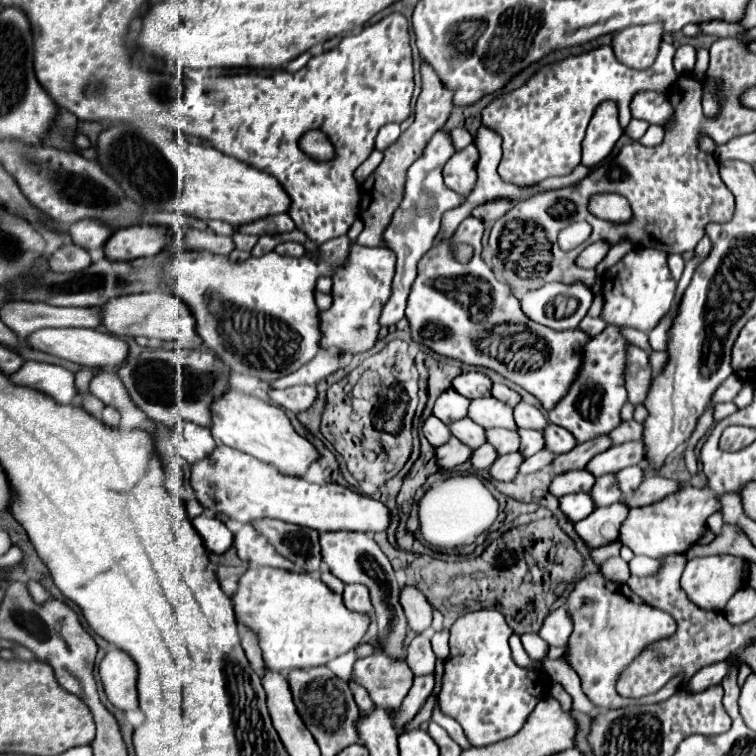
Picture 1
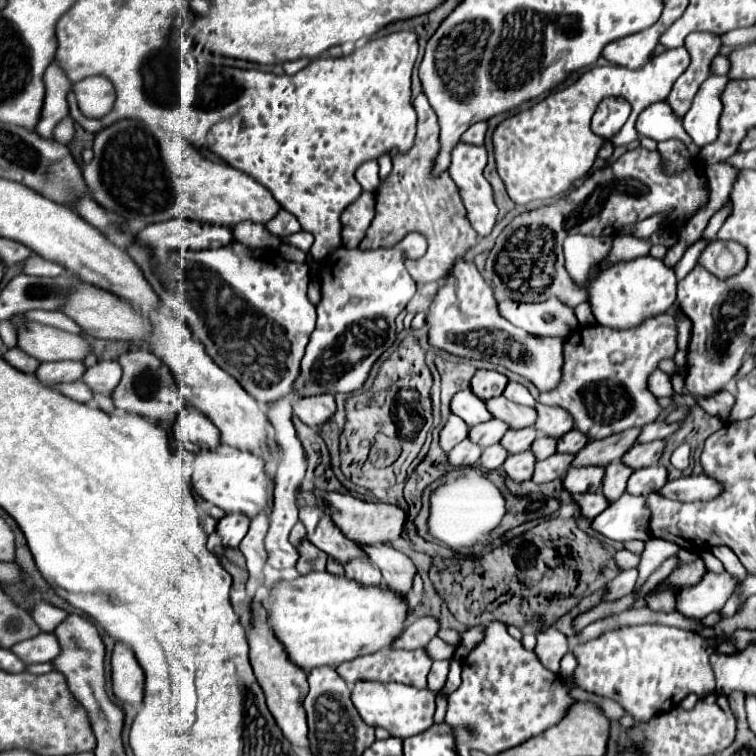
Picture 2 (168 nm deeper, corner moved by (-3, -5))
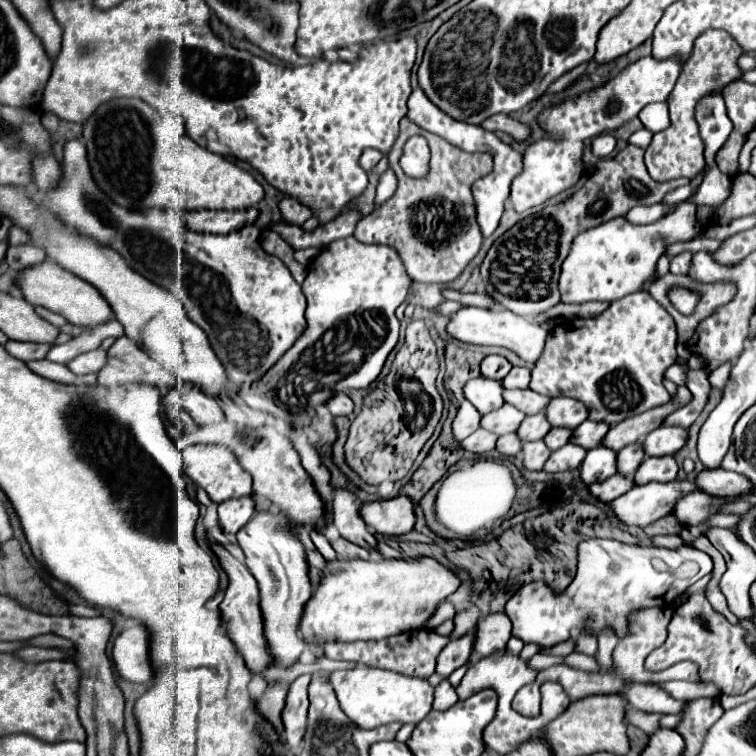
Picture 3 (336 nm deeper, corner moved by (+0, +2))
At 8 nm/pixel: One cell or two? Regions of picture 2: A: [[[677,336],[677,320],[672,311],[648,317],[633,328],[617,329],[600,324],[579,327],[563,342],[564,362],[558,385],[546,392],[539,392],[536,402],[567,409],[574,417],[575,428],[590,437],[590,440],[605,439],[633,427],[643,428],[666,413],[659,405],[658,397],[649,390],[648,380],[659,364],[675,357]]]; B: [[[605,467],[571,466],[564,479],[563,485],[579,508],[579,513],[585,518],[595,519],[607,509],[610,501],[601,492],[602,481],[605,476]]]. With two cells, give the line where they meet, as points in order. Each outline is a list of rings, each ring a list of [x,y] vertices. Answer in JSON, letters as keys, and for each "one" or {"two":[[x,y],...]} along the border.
{"A":"one","B":{"two":[[600,491],[578,492],[573,495]]}}

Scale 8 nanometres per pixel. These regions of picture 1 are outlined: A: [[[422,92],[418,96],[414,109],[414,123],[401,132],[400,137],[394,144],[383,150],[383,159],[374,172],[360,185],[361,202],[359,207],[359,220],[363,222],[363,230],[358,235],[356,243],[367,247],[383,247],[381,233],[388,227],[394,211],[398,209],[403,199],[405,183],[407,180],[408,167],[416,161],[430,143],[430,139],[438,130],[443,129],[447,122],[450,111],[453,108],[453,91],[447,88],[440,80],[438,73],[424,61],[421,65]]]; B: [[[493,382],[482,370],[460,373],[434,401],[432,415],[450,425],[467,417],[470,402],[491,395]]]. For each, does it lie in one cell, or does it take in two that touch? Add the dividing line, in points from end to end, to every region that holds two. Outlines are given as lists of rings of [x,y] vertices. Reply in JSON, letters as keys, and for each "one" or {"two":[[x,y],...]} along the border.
{"A":"one","B":{"two":[[450,387],[453,387],[460,394],[471,400]]}}

